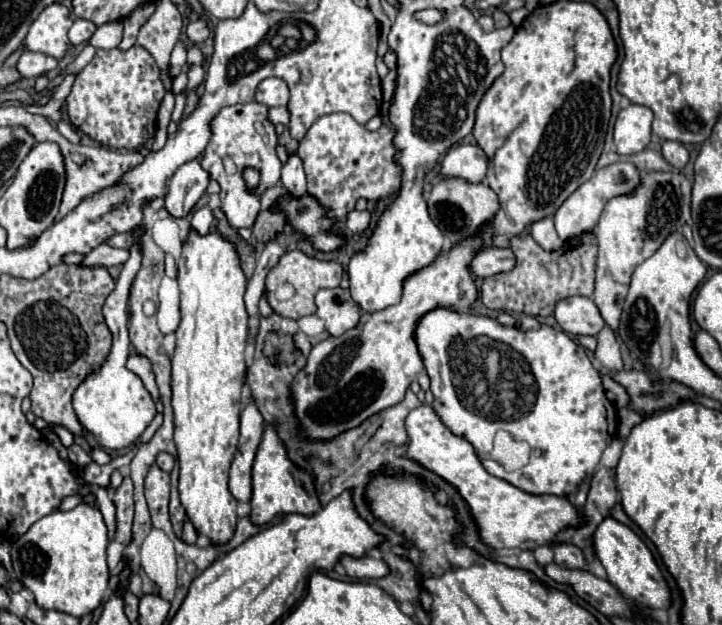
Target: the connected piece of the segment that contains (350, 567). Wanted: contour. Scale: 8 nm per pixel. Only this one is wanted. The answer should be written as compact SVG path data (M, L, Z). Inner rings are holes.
M340 556L340 564L344 566L346 574L356 580L368 580L368 578L382 578L388 574L388 566L380 558L350 558L350 556Z

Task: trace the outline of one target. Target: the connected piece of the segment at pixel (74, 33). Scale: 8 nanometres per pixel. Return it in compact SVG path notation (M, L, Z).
M74 20L72 28L70 28L70 32L68 32L70 42L72 42L74 46L86 44L86 42L90 40L90 36L96 32L96 28L98 28L98 26L96 26L92 20Z

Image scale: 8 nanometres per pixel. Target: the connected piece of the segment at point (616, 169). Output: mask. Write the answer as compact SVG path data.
M614 162L610 166L604 166L600 170L596 170L596 174L586 180L560 208L558 212L554 214L554 222L556 222L556 230L558 230L558 236L562 240L568 240L568 238L574 238L574 236L580 236L580 234L586 234L586 232L592 232L598 224L598 218L602 214L602 208L606 206L606 202L614 196L624 196L624 194L630 194L634 192L634 188L638 188L640 184L640 172L634 164L630 162Z

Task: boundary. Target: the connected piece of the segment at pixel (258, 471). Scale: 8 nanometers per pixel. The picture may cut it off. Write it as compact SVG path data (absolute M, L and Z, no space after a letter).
M268 426L264 430L262 442L256 452L254 468L252 468L252 500L250 500L250 520L254 524L270 524L276 516L286 516L286 514L316 514L320 510L318 494L314 490L314 484L310 482L308 486L302 486L292 480L292 462L286 458L286 450L282 442L276 436L276 430Z

